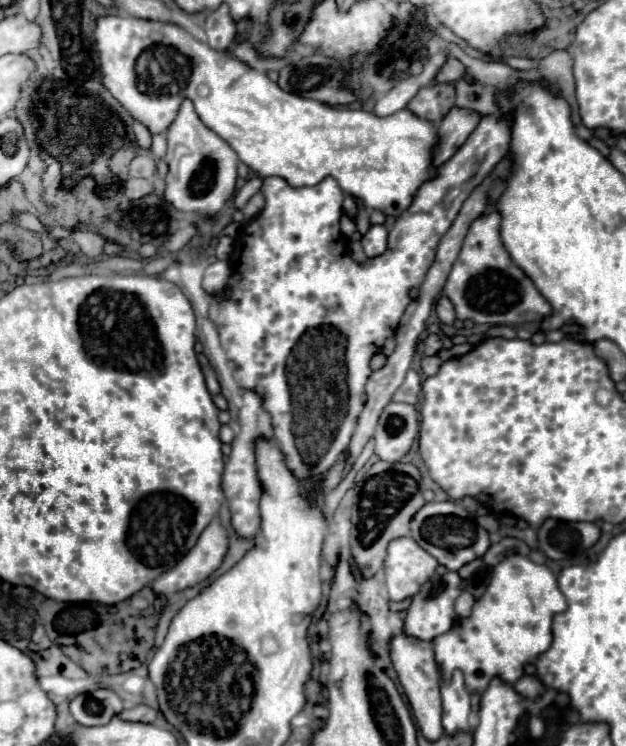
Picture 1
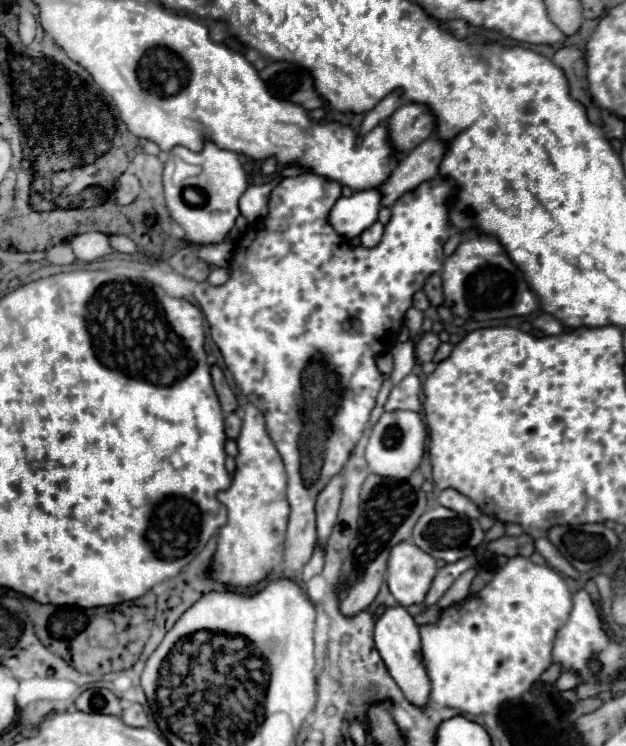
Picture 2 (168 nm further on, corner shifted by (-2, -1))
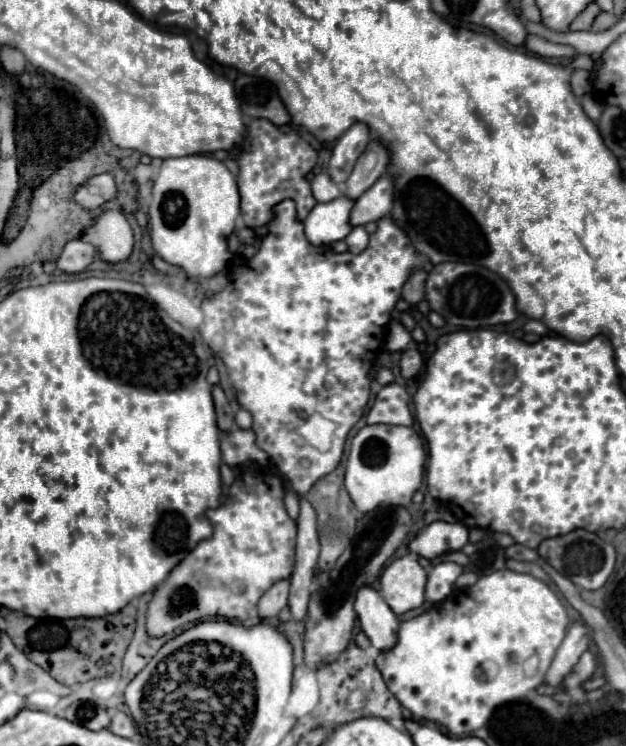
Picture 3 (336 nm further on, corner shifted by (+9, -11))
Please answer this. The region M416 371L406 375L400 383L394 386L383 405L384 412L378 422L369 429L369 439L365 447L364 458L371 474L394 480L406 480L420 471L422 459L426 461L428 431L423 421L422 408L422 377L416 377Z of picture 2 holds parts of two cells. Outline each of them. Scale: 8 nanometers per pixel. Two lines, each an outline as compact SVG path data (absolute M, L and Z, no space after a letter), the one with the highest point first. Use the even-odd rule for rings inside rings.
M416 371L406 375L400 383L394 386L383 405L384 412L407 410L421 412L422 408L422 377L416 377Z
M396 410L383 412L378 422L369 429L369 439L365 447L364 458L368 463L371 474L394 480L406 480L420 471L422 459L427 455L427 427L421 412Z

